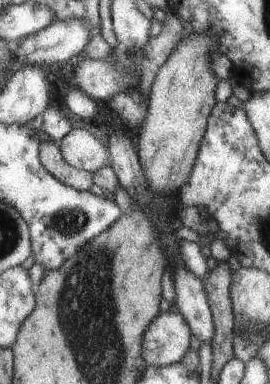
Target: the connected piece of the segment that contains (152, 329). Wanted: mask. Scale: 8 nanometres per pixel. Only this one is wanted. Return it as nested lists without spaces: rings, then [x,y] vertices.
[[[160,313],[145,331],[143,344],[147,364],[164,367],[182,362],[191,346],[191,333],[184,314]]]

